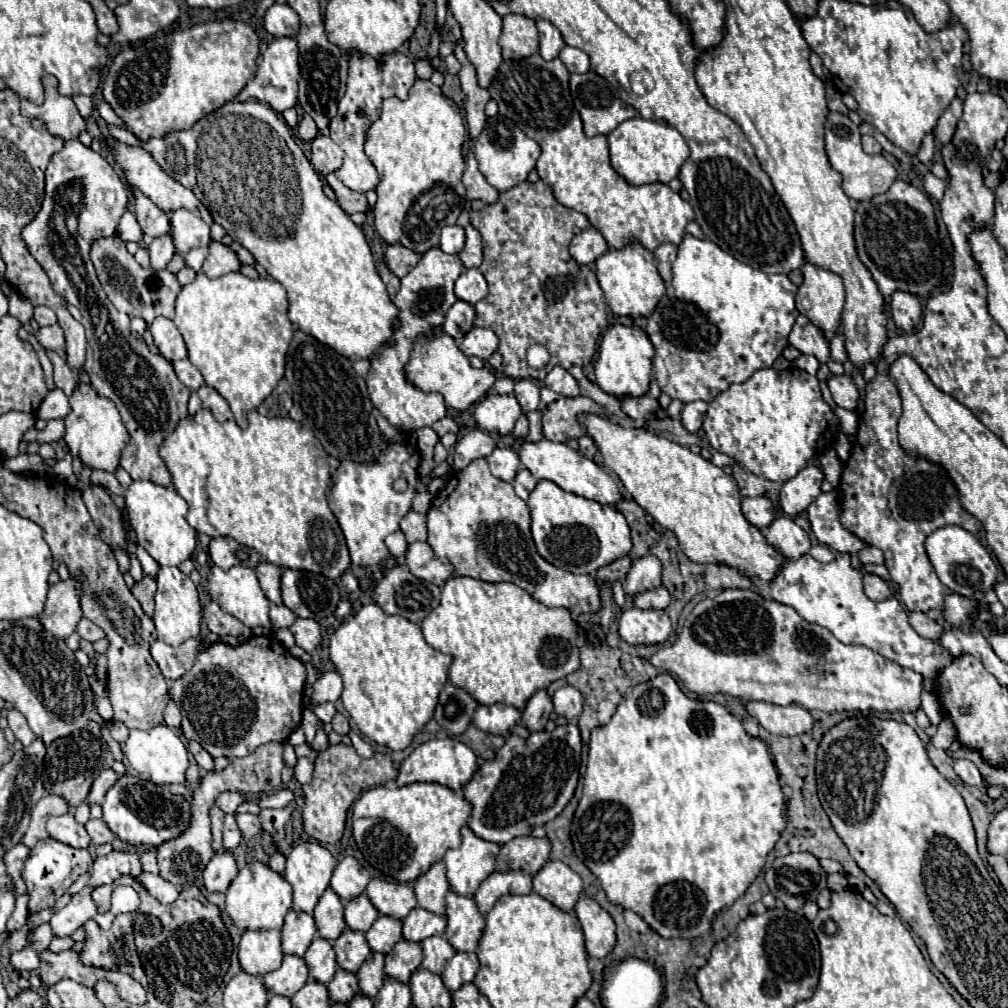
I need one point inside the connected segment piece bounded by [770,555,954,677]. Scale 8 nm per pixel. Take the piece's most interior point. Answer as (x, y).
(831, 595)

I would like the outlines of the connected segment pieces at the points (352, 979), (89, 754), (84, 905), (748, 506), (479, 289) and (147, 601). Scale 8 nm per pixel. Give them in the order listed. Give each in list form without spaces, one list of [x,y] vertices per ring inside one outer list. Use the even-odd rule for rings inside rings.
[[[338,969],[334,979],[328,983],[328,993],[332,1001],[348,1003],[356,993],[360,991],[358,987],[358,977],[354,973],[348,973],[344,969]]]
[[[90,721],[78,733],[56,739],[54,743],[48,745],[46,757],[44,757],[44,773],[42,773],[44,791],[64,797],[70,805],[70,811],[74,811],[80,803],[86,803],[88,793],[92,789],[92,781],[100,775],[102,769],[112,767],[112,763],[114,763],[114,757],[100,735],[100,727],[94,721]]]
[[[86,885],[80,893],[72,895],[70,903],[56,911],[50,919],[50,925],[54,929],[54,935],[58,937],[66,937],[66,935],[72,935],[78,927],[84,925],[84,921],[88,919],[94,919],[96,917],[96,903],[92,899],[92,887]]]
[[[762,495],[762,497],[744,497],[742,499],[742,513],[758,529],[766,529],[776,517],[776,509],[774,509],[772,501],[766,495]]]
[[[480,269],[464,271],[456,281],[456,297],[470,305],[476,305],[480,299],[486,297],[486,293],[486,279]]]
[[[144,575],[142,581],[134,583],[132,587],[132,595],[140,601],[142,609],[152,617],[154,613],[154,593],[156,593],[156,579],[152,579],[150,575]]]

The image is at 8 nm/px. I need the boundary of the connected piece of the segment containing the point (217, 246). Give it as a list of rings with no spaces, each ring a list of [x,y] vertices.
[[[212,241],[208,249],[210,249],[210,253],[202,265],[202,271],[208,277],[220,277],[220,275],[226,275],[226,273],[240,269],[238,255],[228,245],[224,245],[220,241]]]

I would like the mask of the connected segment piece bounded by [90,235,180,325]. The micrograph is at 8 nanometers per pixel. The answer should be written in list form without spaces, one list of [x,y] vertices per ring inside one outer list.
[[[118,235],[94,241],[90,257],[96,267],[102,289],[106,291],[108,299],[114,303],[116,309],[126,311],[130,317],[142,317],[148,325],[160,315],[168,319],[174,317],[174,299],[180,293],[180,283],[172,273],[154,271],[152,267],[144,269],[142,265],[138,265],[134,261],[134,255],[126,251],[126,245]]]

